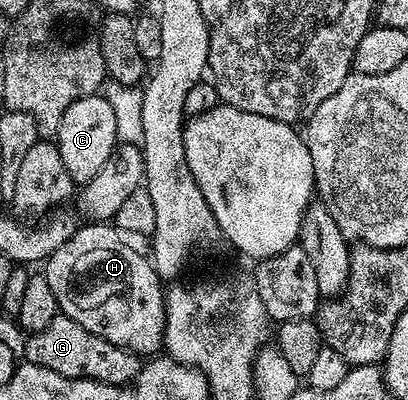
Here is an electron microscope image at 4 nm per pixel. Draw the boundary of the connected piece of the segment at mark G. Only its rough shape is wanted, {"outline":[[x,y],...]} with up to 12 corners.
{"outline":[[64,314],[24,359],[63,378],[129,383],[143,363]]}

